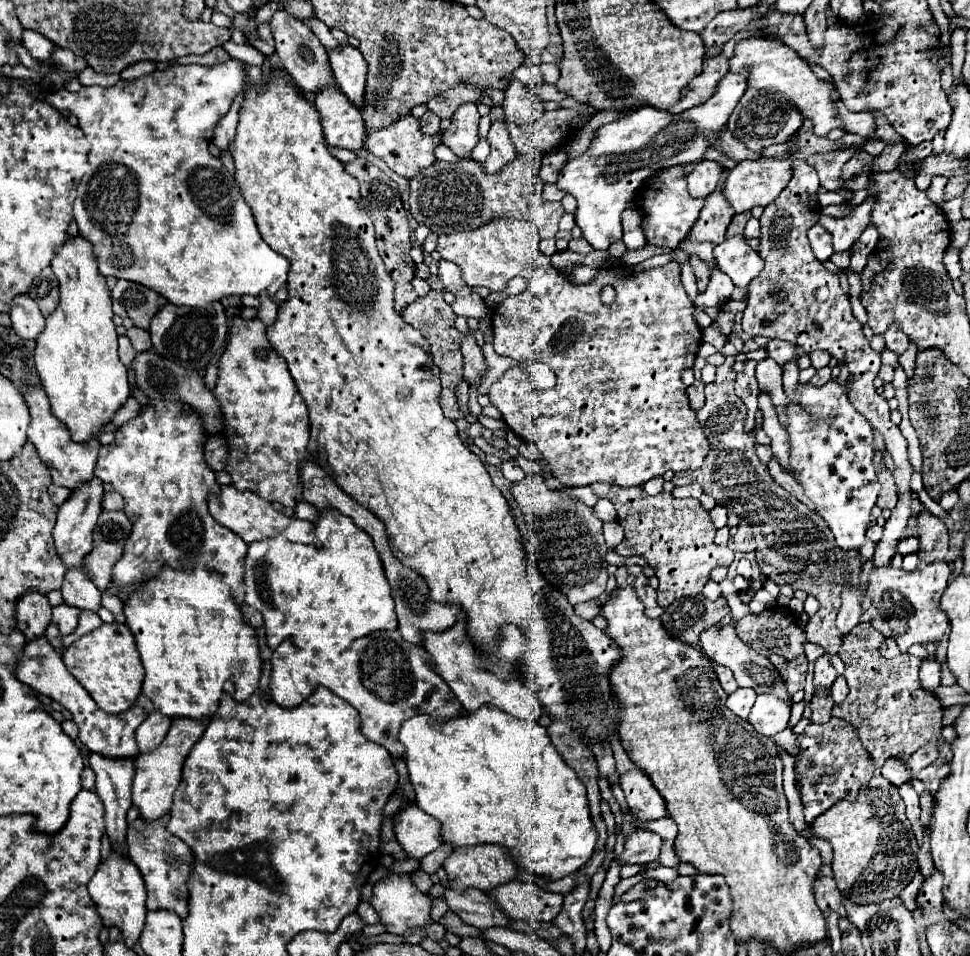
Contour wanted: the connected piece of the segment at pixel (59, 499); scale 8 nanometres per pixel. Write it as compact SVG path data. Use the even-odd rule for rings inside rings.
M50 484L50 486L48 486L48 494L50 494L50 498L54 500L54 504L56 504L56 506L60 506L60 504L70 496L70 490L68 490L68 488L64 488L64 486Z

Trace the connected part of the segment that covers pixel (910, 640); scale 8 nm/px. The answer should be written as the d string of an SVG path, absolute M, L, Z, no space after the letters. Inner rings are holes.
M946 562L924 564L912 572L904 572L900 568L872 570L866 594L872 600L878 614L890 624L892 636L900 652L906 652L912 644L942 640L948 628L948 620L944 612L938 612L938 600L948 584L948 576L950 576L950 568Z

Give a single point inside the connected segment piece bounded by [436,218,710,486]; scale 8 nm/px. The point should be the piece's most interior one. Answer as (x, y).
(618, 413)

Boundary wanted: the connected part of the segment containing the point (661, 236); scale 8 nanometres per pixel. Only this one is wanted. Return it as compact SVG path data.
M670 166L662 168L662 174L658 178L648 180L648 194L646 200L636 200L638 208L642 210L642 230L646 236L646 242L650 246L670 248L674 250L690 232L694 226L694 220L698 220L698 212L702 210L706 198L698 200L692 198L686 186L686 176L682 174L682 166Z

